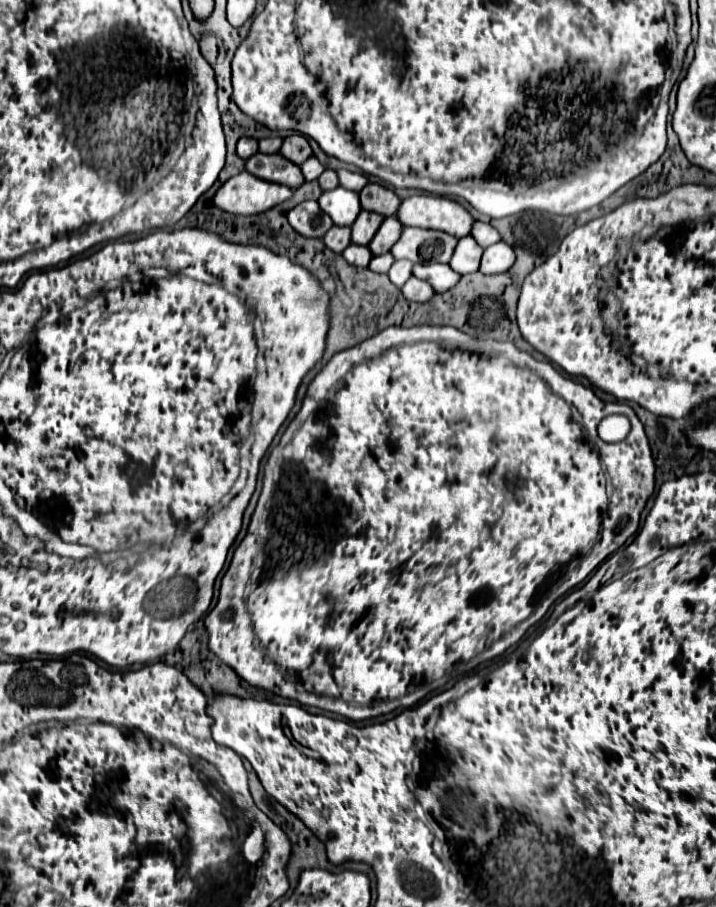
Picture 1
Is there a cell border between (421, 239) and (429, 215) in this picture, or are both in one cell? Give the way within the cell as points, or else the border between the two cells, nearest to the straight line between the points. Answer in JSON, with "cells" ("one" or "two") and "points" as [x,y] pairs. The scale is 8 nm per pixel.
{"cells":"two","points":[[404,227],[417,227],[438,230],[441,232],[447,232],[447,234],[451,234],[451,236],[454,236],[455,238],[459,239]]}

